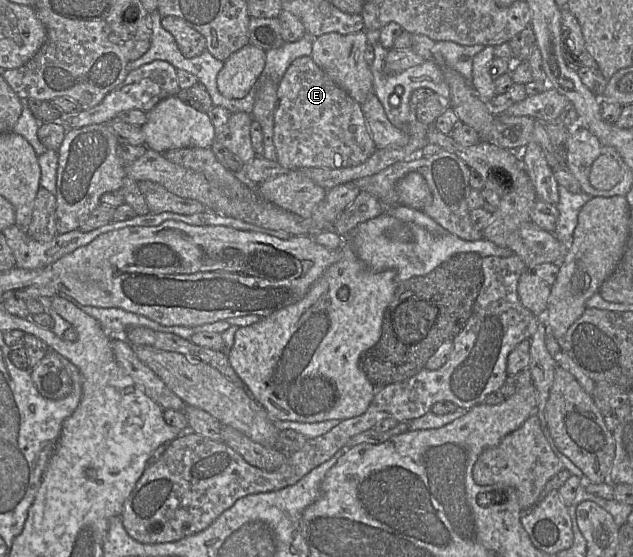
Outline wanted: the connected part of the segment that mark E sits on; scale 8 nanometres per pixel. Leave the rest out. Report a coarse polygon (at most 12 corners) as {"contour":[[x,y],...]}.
{"contour":[[311,56],[278,84],[277,162],[355,167],[376,150],[361,104]]}

